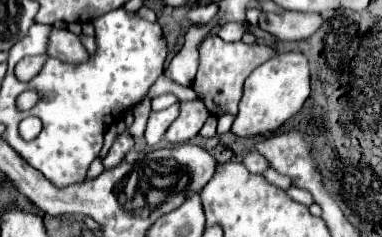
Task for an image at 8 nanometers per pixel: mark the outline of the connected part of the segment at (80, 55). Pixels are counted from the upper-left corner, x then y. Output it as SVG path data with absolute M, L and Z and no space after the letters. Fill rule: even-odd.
M51 29L49 43L47 43L47 55L57 57L65 63L79 63L81 59L89 59L89 53L81 45L79 37L67 29Z

